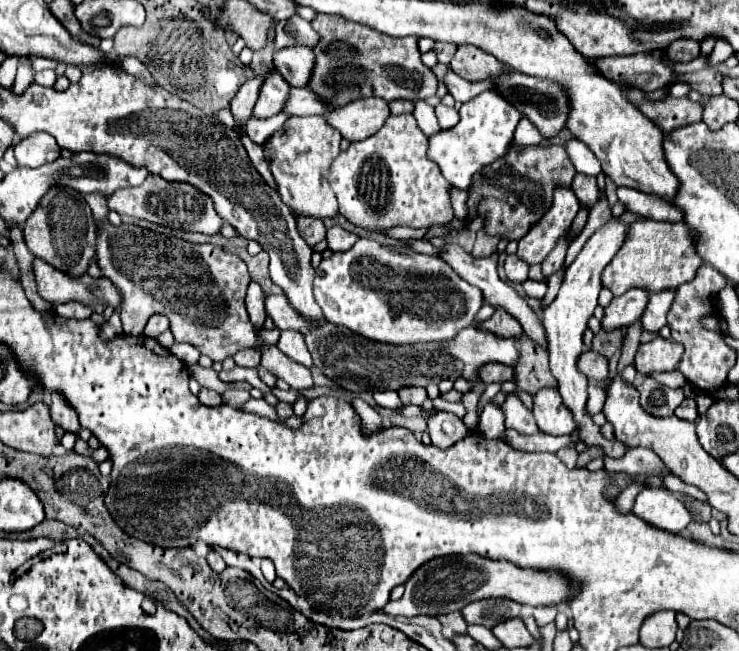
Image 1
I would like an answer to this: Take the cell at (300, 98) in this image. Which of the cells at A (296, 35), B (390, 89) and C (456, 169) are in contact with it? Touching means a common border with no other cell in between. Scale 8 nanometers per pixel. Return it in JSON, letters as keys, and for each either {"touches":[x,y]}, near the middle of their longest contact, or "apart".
{"A":"apart","B":{"touches":[320,98]},"C":"apart"}

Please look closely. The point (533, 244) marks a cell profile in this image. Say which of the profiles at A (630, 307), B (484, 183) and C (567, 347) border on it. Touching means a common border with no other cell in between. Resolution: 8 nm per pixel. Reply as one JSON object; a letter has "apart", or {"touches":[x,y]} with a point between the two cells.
{"A":"apart","B":{"touches":[547,208]},"C":"apart"}

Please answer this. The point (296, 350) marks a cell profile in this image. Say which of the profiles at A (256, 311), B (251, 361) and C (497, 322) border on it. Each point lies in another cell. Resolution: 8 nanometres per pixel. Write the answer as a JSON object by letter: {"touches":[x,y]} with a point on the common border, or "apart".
{"A":"apart","B":"apart","C":"apart"}

